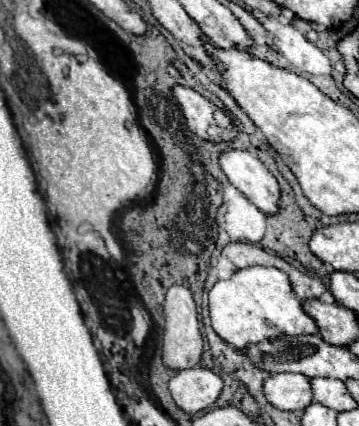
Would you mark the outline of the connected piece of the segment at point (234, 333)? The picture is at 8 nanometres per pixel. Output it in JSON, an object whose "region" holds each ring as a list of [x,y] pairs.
{"region":[[[264,266],[242,268],[230,280],[218,280],[210,290],[210,320],[214,332],[240,352],[256,342],[320,332],[316,322],[304,312],[302,302],[296,298],[288,274]]]}

